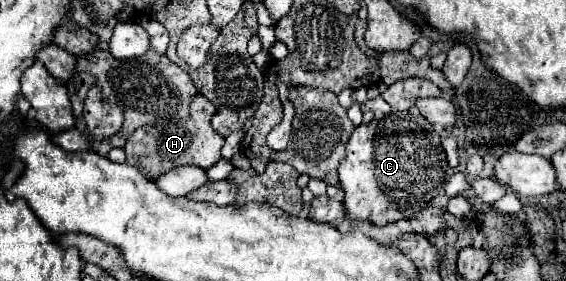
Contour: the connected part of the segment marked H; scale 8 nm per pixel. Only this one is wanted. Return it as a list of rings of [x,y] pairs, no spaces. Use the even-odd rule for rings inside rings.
[[[197,94],[191,104],[191,118],[179,124],[159,124],[159,126],[143,126],[139,128],[125,144],[127,164],[133,164],[147,178],[157,178],[161,172],[173,166],[193,164],[203,170],[211,168],[221,160],[221,148],[225,138],[211,128],[211,116],[215,114],[215,106],[203,96]]]

